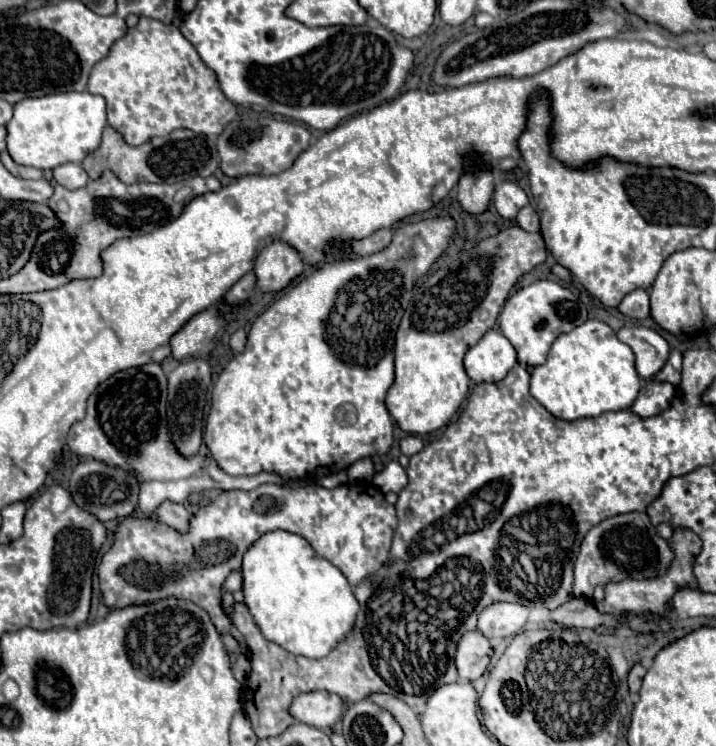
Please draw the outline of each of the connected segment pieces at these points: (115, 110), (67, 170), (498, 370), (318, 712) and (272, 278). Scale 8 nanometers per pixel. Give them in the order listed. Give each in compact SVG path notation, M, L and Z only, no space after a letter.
M139 18L139 24L137 24L135 28L129 28L123 38L119 38L119 40L113 42L109 54L107 54L101 62L97 62L95 68L91 70L87 90L89 90L91 94L101 94L101 96L107 100L107 118L109 118L109 124L111 124L117 132L123 134L123 138L127 140L127 144L133 144L133 146L143 144L143 142L151 140L153 136L167 136L169 132L173 132L173 130L177 130L177 128L189 128L189 130L193 130L193 132L197 132L197 134L205 134L205 136L211 136L211 134L219 136L219 134L223 132L223 128L225 128L229 122L233 122L233 118L235 118L235 104L233 104L231 100L227 100L227 98L223 96L223 92L219 92L219 84L215 84L215 74L199 60L199 54L195 52L195 48L191 48L191 44L187 44L187 40L183 40L183 34L179 32L179 28L173 26L173 24L167 26L167 24L163 24L163 22L159 22L159 20L153 20L153 18Z
M61 164L53 170L53 178L65 188L83 188L89 182L87 172L79 164Z
M489 330L465 354L465 370L473 382L499 382L515 362L517 352L499 330Z
M307 692L299 694L291 704L291 714L299 718L299 722L311 724L315 728L331 728L343 714L345 702L331 692Z
M275 240L269 246L265 246L255 260L259 292L279 292L301 272L303 272L301 254L281 240Z

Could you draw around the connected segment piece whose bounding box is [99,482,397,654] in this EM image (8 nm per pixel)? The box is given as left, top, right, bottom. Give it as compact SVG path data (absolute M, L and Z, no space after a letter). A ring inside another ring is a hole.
M347 482L333 490L323 486L305 486L305 488L283 488L277 484L261 484L255 490L231 490L223 492L217 500L207 506L201 506L191 518L191 532L179 534L167 524L159 524L151 518L127 518L119 524L115 532L115 542L109 552L103 556L99 566L99 584L103 600L109 608L123 608L127 604L143 604L143 600L157 600L163 596L179 596L199 604L209 612L215 628L223 634L223 642L229 654L239 650L239 644L233 636L227 634L231 620L221 610L221 584L233 570L241 570L243 554L253 546L253 542L265 532L285 530L305 538L313 550L337 566L351 586L357 586L367 576L375 574L383 564L389 562L391 540L397 528L395 506L389 504L379 488L367 482Z

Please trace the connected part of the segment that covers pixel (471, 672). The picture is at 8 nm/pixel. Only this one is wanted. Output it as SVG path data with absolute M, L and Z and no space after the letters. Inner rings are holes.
M479 630L467 632L459 644L455 654L455 666L461 680L477 680L485 674L493 648L489 638L485 638Z

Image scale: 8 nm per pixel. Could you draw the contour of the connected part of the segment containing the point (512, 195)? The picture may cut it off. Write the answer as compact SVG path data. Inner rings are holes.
M501 182L495 186L495 196L493 196L493 202L495 202L495 208L497 212L507 218L507 220L513 220L517 216L517 212L529 204L529 198L525 194L525 190L515 184L515 182Z

